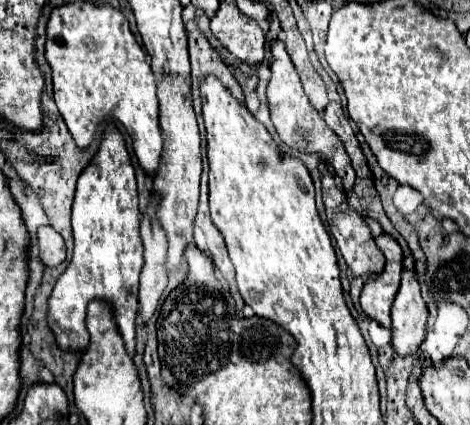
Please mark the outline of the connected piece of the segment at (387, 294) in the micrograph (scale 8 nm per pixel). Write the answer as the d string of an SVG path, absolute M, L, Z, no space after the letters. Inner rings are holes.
M387 234L375 238L377 246L387 258L387 264L381 274L369 276L361 290L361 308L363 312L377 320L383 328L391 328L391 304L401 284L401 270L403 270L403 252L401 246Z

